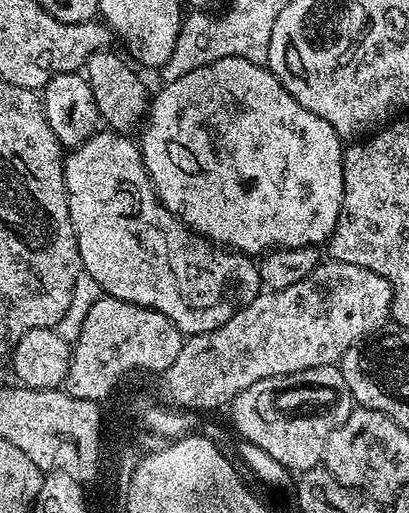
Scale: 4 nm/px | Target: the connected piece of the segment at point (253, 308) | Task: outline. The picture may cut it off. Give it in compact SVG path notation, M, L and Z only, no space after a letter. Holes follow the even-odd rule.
M334 260L320 261L315 270L309 272L301 280L297 280L295 284L281 288L280 290L270 290L261 292L252 302L245 306L240 306L229 320L225 320L225 324L221 324L215 330L210 330L204 334L192 334L186 339L181 348L181 352L177 355L177 360L173 360L173 364L169 364L169 368L163 371L161 381L163 381L163 394L168 398L166 401L172 407L182 408L185 411L201 412L201 410L215 410L218 406L226 407L238 394L245 392L245 388L249 388L249 384L257 384L257 380L265 380L266 378L286 378L288 376L297 376L301 371L309 368L317 368L318 366L334 366L340 361L340 358L351 346L361 343L368 336L374 335L376 331L383 325L383 321L391 318L391 285L389 280L385 280L385 276L377 276L377 272L369 272L369 268L361 268L357 264L345 264L344 262L336 262ZM282 316L287 316L287 322L279 320ZM287 345L287 355L279 356L279 351L283 346Z

